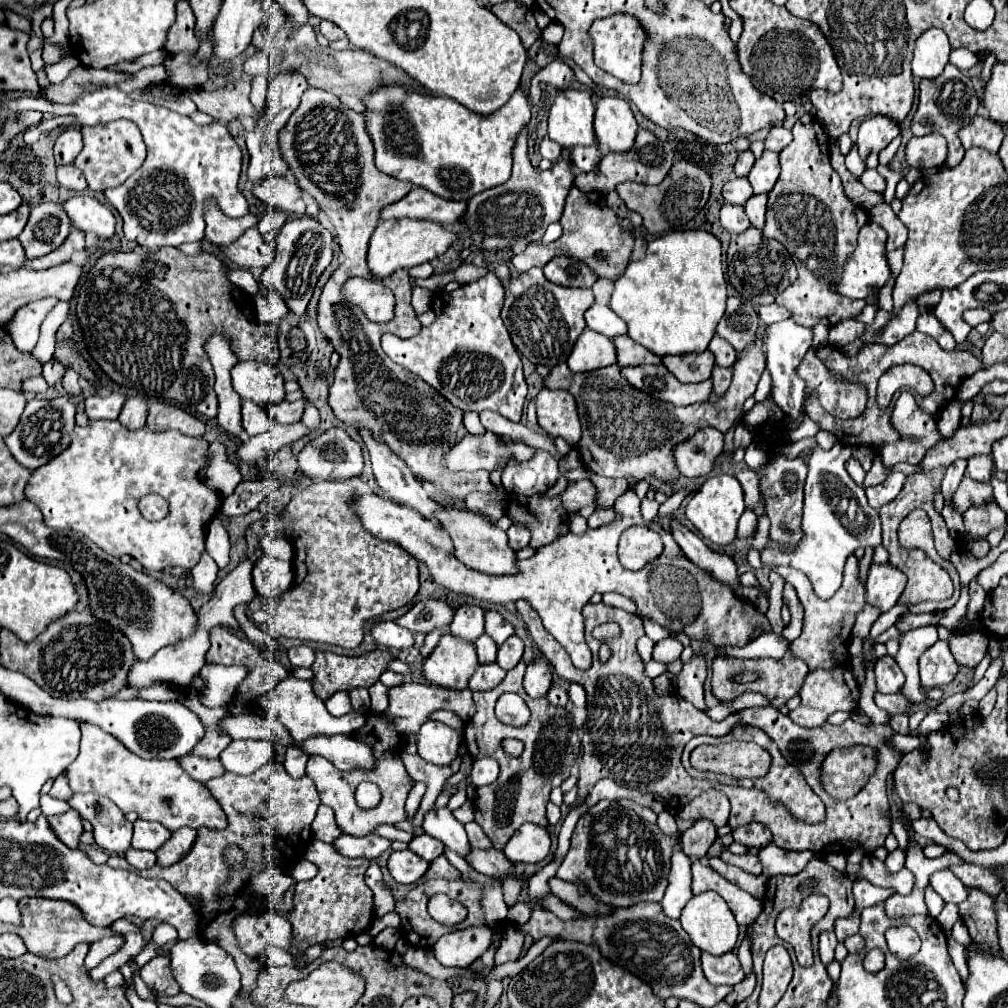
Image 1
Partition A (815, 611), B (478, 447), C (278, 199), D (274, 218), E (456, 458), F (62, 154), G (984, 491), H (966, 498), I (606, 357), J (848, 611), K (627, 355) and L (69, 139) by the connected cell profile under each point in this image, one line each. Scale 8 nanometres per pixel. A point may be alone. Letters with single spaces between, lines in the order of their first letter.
A J
B E
C
D
F L
G H
I
K

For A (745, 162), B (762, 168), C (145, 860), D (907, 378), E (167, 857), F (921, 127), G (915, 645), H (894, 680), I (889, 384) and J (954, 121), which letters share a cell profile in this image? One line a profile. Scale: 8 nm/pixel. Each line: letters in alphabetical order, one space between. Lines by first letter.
A
B
C
D I
E
F J
G
H

